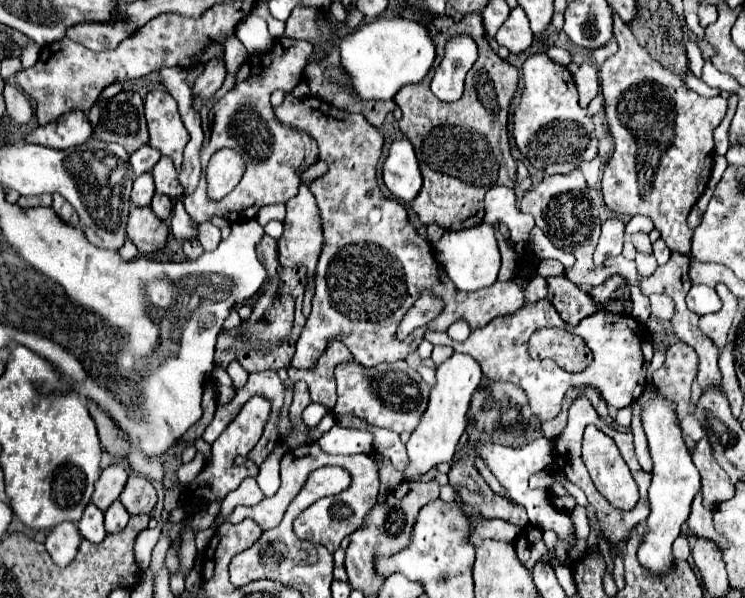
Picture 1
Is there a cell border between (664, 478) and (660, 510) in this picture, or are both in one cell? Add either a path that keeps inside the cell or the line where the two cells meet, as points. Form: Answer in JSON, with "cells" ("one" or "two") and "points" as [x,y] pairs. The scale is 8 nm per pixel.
{"cells":"one","points":[[664,494]]}

